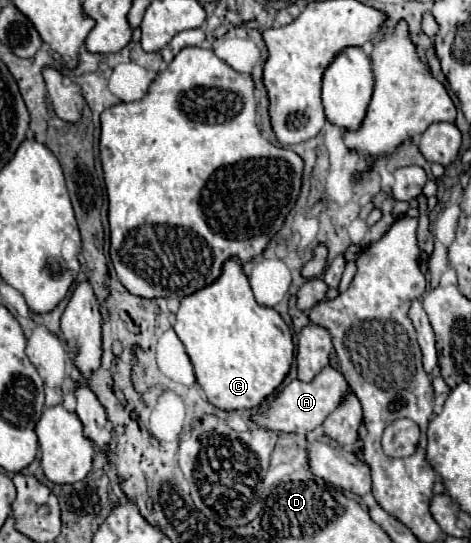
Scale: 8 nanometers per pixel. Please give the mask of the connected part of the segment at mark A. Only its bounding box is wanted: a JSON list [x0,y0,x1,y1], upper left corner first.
[251,366,347,434]

